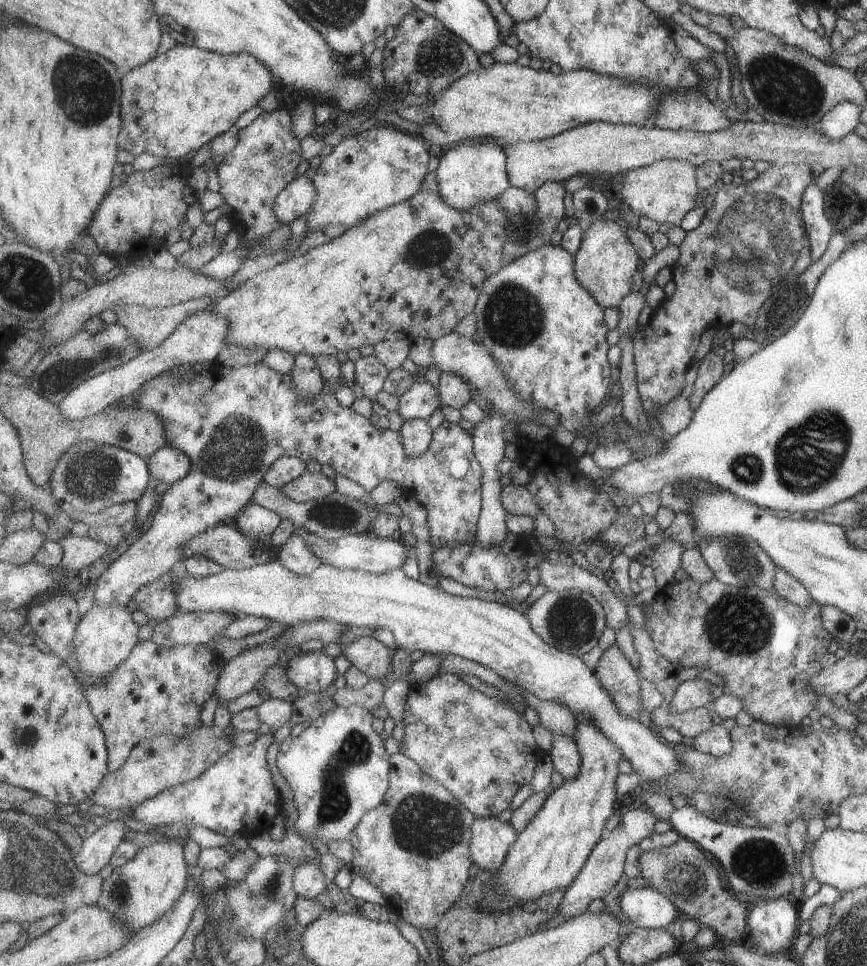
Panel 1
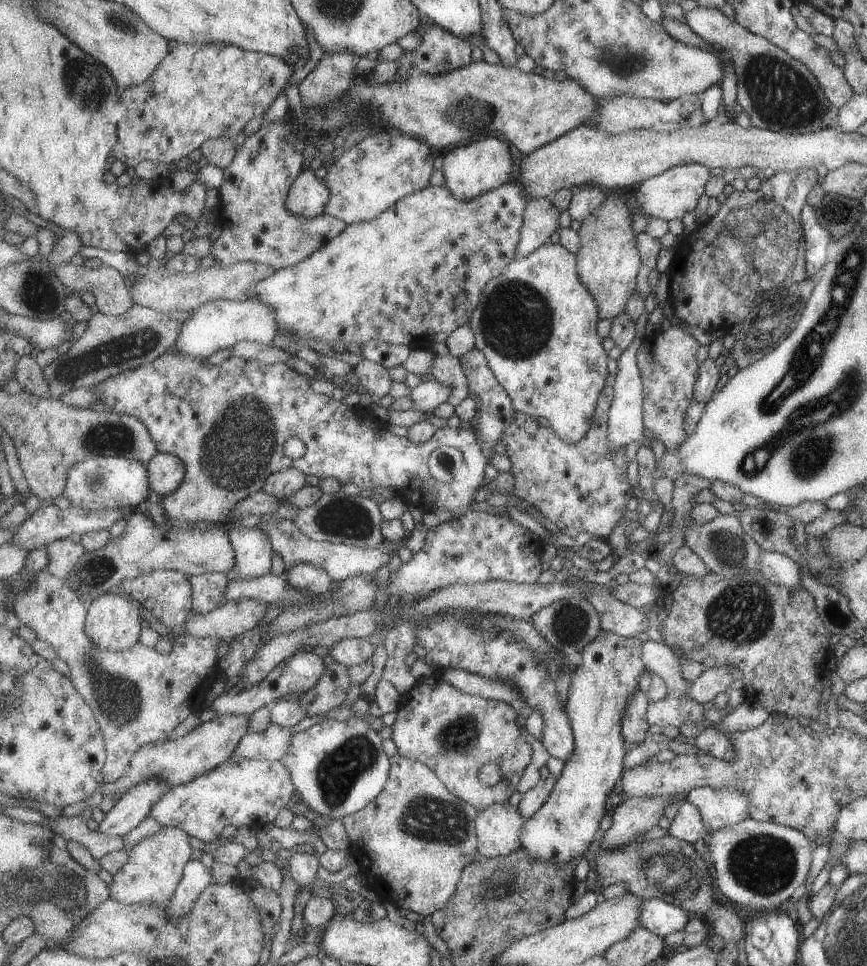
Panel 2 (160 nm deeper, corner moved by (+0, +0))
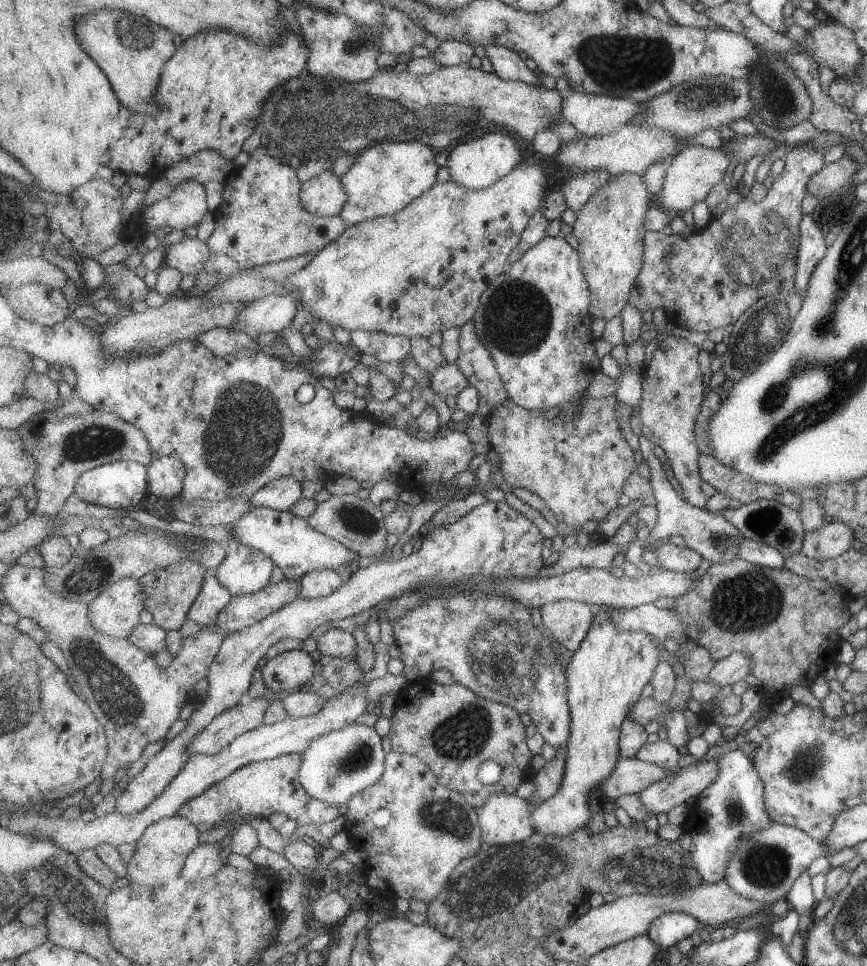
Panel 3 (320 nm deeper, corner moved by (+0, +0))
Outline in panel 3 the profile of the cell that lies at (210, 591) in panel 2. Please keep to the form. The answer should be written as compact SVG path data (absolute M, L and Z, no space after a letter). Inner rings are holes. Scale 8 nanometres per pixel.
M210 573L205 579L200 596L197 597L192 609L188 612L188 619L203 627L216 625L217 617L233 597L227 586L224 587L221 581L213 573Z

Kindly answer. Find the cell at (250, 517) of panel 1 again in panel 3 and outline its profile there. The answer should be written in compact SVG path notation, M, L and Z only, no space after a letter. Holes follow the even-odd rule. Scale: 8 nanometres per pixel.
M229 539L225 560L214 575L235 595L251 594L264 589L271 582L274 560L262 550Z

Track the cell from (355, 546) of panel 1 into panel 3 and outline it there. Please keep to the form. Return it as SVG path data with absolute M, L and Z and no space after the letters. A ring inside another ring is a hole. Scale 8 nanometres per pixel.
M253 507L243 518L236 520L232 527L231 539L237 539L244 545L262 550L265 554L268 554L274 560L276 566L280 566L283 569L285 579L301 579L311 571L337 570L341 567L344 568L351 561L359 562L360 560L360 556L357 553L341 544L336 538L323 534L315 527L312 528L307 519L295 516L291 511L281 512L269 507Z

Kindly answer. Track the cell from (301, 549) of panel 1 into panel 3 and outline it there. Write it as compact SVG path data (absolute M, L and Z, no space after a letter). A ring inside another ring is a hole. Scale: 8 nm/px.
M325 569L311 571L303 576L300 596L306 599L318 599L331 596L344 584L346 577L336 570Z

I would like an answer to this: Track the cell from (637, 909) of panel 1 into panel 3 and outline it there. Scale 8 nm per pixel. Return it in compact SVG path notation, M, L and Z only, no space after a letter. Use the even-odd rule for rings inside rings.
M663 913L651 922L646 935L657 943L657 946L667 950L669 946L677 944L682 938L687 938L695 930L697 921L687 913Z

